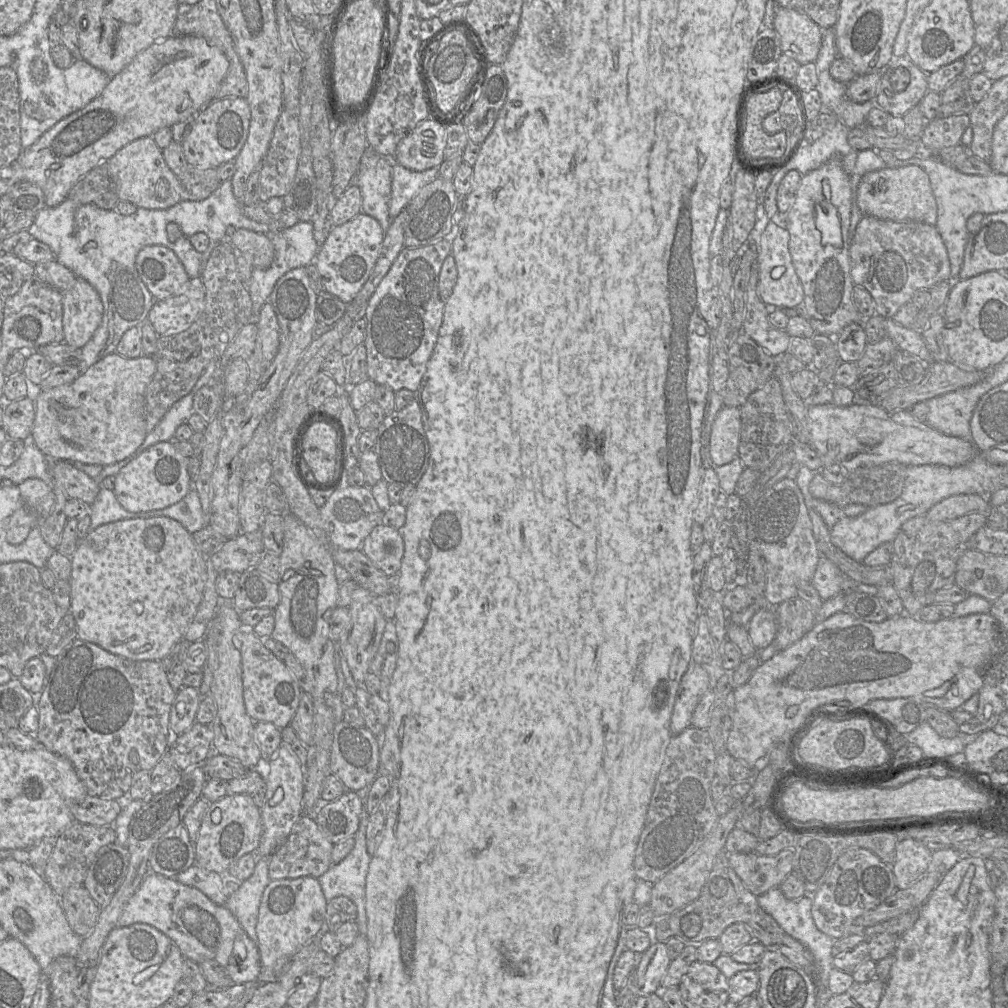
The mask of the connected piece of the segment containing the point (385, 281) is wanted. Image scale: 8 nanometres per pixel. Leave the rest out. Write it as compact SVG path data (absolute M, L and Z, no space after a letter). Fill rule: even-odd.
M449 238L426 246L403 248L367 302L364 341L367 375L375 383L394 391L418 390L443 323L446 300L439 293L439 274L451 251Z

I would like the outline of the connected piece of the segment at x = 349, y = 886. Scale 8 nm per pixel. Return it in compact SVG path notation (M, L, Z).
M364 812L359 828L354 835L355 844L351 852L339 863L333 865L319 878L327 901L346 896L357 907L356 923L359 934L367 934L367 915L365 909L365 886L372 856L366 845L367 814Z

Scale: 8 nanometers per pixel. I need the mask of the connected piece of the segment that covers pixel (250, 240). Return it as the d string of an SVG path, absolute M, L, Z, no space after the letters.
M237 229L228 239L238 255L242 255L253 268L268 268L274 260L274 246L263 233L248 229Z

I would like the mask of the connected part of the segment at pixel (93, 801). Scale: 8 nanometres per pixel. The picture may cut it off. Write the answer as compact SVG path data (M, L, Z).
M87 795L72 806L75 821L94 826L111 825L122 809L119 800L106 800L97 796Z

